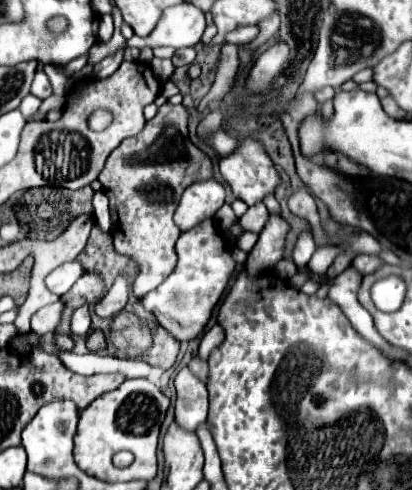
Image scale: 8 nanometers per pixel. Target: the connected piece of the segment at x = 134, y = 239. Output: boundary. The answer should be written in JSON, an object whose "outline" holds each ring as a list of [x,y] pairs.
{"outline":[[[171,103],[161,105],[143,131],[123,141],[123,145],[119,145],[107,159],[99,173],[99,183],[109,198],[111,219],[115,223],[112,231],[115,251],[137,263],[139,273],[133,281],[133,293],[137,299],[161,285],[175,267],[175,241],[181,231],[173,225],[173,213],[179,205],[181,193],[191,183],[207,181],[211,175],[213,169],[209,157],[189,141],[185,107]]]}

